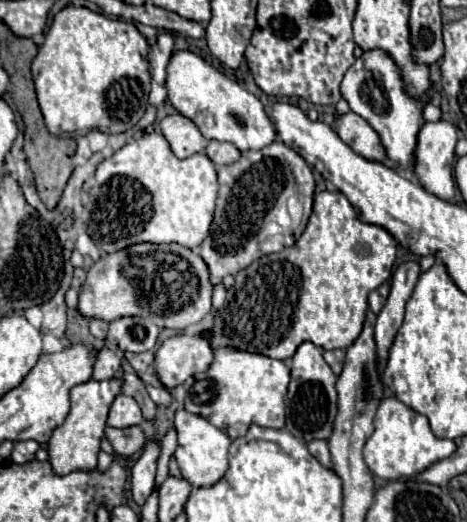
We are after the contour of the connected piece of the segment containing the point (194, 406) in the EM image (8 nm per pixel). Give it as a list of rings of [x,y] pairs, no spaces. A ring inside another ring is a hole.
[[[216,349],[214,361],[208,367],[208,371],[196,373],[190,385],[188,381],[184,383],[184,409],[188,413],[208,419],[212,425],[222,429],[230,439],[244,437],[250,425],[284,429],[284,397],[288,393],[288,383],[290,367],[284,361],[236,349]]]

